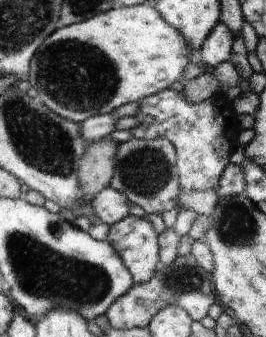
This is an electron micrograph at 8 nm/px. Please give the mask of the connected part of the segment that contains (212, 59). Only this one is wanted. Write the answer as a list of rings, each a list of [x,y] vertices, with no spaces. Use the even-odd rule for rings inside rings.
[[[218,22],[210,35],[204,40],[202,47],[198,51],[197,59],[214,68],[222,62],[230,61],[232,43],[235,38],[236,36],[224,23]]]

